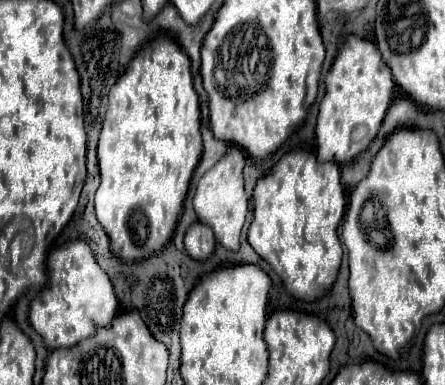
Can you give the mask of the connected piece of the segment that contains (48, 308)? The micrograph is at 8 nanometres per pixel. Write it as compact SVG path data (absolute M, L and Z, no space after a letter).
M75 240L52 248L47 266L49 284L39 300L31 302L29 320L49 350L71 348L79 340L93 336L97 328L109 328L109 324L113 324L113 318L117 316L117 298L113 292L113 284L105 270L93 258L87 242Z

